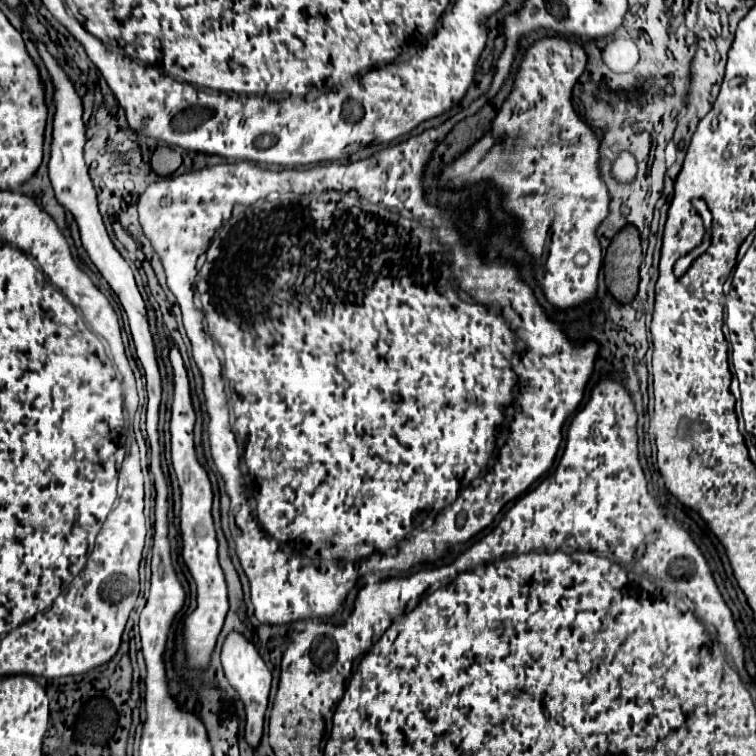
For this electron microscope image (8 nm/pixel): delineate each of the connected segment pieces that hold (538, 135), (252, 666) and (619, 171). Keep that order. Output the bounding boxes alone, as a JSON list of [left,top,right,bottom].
[[443,38,609,308],[221,632,271,752],[613,152,637,182]]

